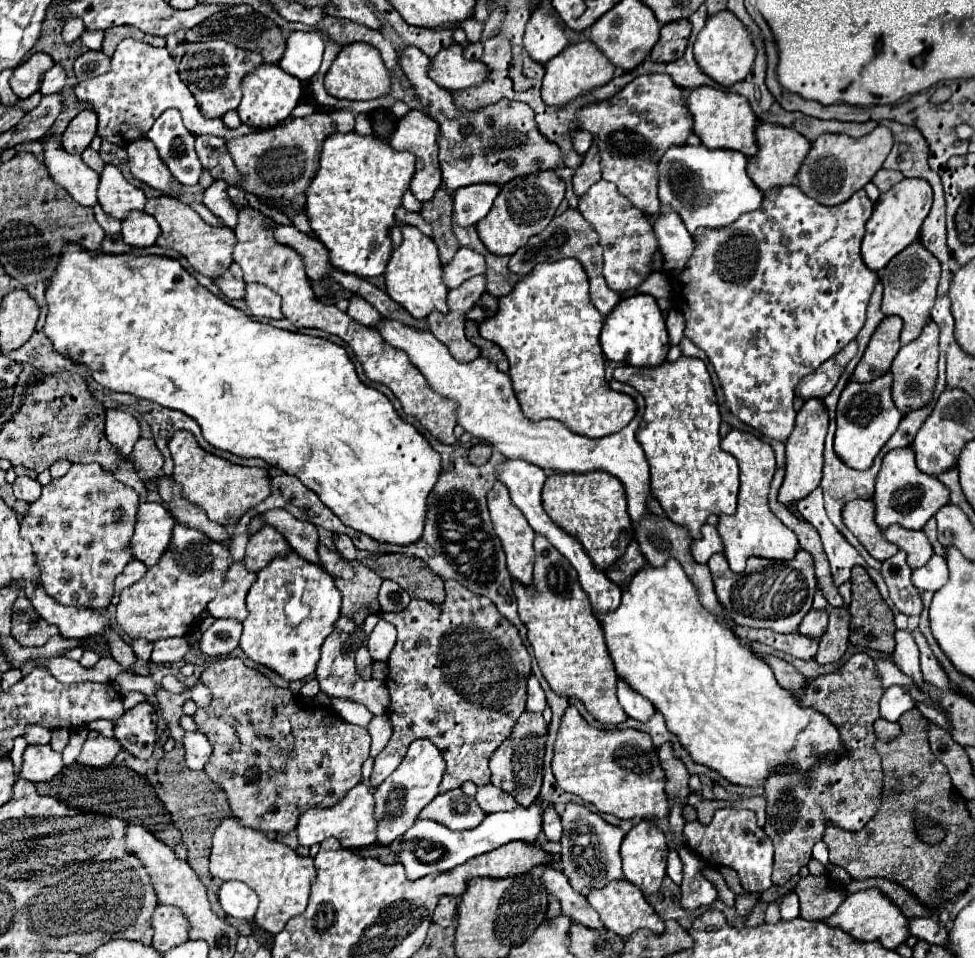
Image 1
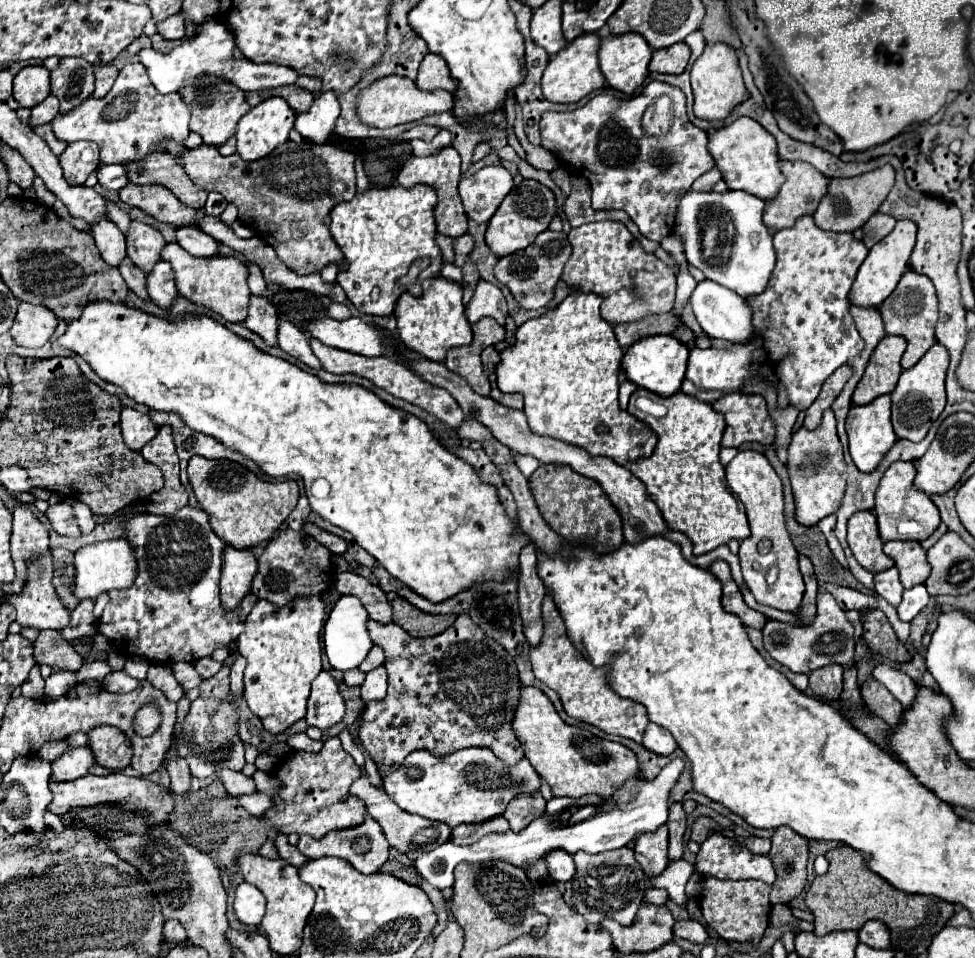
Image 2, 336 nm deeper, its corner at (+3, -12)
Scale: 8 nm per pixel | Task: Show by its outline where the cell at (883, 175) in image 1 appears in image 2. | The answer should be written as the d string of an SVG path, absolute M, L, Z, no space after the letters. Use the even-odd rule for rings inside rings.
M877 212L873 214L871 220L867 220L867 224L863 226L863 242L867 244L867 248L871 248L875 242L879 242L885 234L889 234L893 230L893 226L897 224L897 220L889 214Z

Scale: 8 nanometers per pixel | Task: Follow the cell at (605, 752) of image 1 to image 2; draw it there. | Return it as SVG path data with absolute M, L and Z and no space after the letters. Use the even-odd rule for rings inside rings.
M525 686L521 690L513 722L525 756L533 764L535 772L551 786L553 796L581 798L585 794L597 794L601 798L609 798L621 784L641 774L641 764L633 750L619 742L601 740L579 726L565 724L555 712L551 700L537 688Z

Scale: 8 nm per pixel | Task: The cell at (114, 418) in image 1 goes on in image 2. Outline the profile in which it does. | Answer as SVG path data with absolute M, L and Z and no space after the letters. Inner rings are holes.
M123 408L121 410L121 432L123 432L123 440L127 448L139 452L157 434L157 426L149 420L147 414L135 408Z

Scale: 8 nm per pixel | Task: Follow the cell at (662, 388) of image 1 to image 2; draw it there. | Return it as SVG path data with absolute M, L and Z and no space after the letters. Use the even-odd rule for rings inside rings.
M635 390L631 394L631 400L629 400L629 414L633 414L635 418L643 420L645 424L649 424L653 428L653 432L659 436L659 442L653 450L651 456L647 458L639 458L631 464L631 472L637 474L637 478L647 486L647 492L649 492L649 498L657 504L657 508L661 510L665 522L673 528L673 530L681 530L689 536L689 540L693 542L693 554L695 556L701 556L701 554L707 554L711 550L715 550L717 546L721 544L727 544L731 538L735 540L743 540L749 536L749 524L747 524L747 518L745 518L745 508L743 504L737 502L735 494L729 490L727 486L727 480L725 480L725 468L723 464L719 462L719 450L721 450L721 436L723 436L723 430L725 430L725 420L719 412L715 412L711 408L711 404L707 402L701 402L699 398L695 396L689 396L689 394L683 394L683 392L675 392L673 396L657 396L649 390ZM639 396L649 396L657 402L661 402L663 406L667 406L667 414L663 418L655 418L651 414L645 414L641 410L637 410L635 406L635 400Z

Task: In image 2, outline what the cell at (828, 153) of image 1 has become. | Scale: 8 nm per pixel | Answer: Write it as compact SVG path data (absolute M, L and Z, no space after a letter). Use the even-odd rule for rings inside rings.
M885 164L877 170L871 170L853 178L831 178L829 190L813 214L815 224L831 232L853 232L861 228L879 210L883 200L889 196L893 182L895 182L895 170L891 164Z

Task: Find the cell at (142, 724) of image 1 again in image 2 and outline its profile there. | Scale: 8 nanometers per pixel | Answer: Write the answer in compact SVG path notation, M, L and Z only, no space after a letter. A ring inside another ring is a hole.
M99 726L89 734L89 746L95 754L97 764L109 770L121 770L131 764L133 748L125 732L113 726Z

